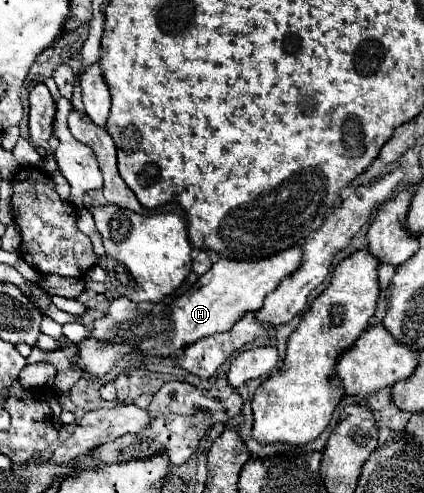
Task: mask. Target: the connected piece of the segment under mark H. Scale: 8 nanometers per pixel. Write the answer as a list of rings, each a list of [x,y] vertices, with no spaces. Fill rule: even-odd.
[[[294,245],[286,251],[260,257],[260,259],[226,259],[220,257],[204,277],[200,277],[192,287],[184,289],[172,303],[134,303],[126,297],[112,301],[106,317],[96,319],[92,335],[78,345],[80,359],[78,365],[94,377],[106,375],[112,365],[126,357],[130,359],[132,347],[136,347],[144,357],[160,355],[170,357],[184,349],[188,343],[200,341],[220,331],[228,331],[236,319],[246,311],[258,311],[264,305],[268,293],[272,293],[282,279],[290,277],[302,265],[302,247]]]

